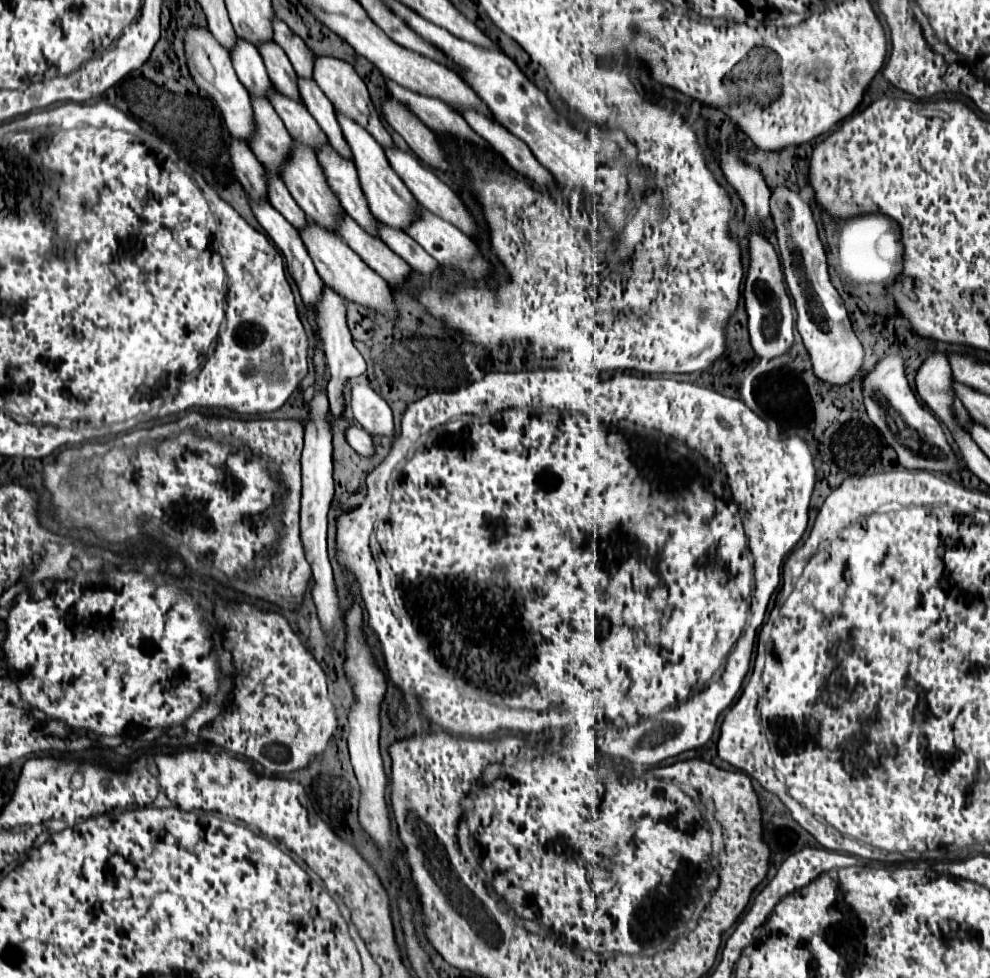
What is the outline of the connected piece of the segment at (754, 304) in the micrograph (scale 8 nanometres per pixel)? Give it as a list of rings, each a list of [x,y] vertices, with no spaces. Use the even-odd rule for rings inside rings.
[[[759,234],[751,236],[749,244],[751,266],[745,280],[745,308],[749,314],[749,334],[751,346],[761,358],[775,358],[785,354],[793,344],[793,306],[791,298],[783,284],[783,270],[779,264],[779,256],[775,254],[773,246]]]

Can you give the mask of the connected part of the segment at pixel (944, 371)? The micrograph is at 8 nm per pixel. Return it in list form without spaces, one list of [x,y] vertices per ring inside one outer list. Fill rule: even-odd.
[[[937,350],[929,352],[917,370],[915,384],[921,400],[947,428],[953,428],[955,424],[959,428],[965,428],[969,414],[965,406],[961,406],[961,400],[953,394],[951,368],[945,354]]]

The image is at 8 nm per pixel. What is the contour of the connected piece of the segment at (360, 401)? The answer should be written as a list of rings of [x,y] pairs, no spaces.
[[[365,384],[351,388],[349,406],[353,410],[355,420],[369,432],[369,434],[383,434],[393,436],[393,416],[389,404]]]

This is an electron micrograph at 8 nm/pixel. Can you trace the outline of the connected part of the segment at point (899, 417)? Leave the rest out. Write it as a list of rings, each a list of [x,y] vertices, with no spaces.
[[[901,354],[883,356],[871,372],[861,374],[859,382],[863,392],[863,404],[867,408],[871,422],[879,428],[883,438],[895,448],[899,462],[905,468],[937,470],[937,472],[953,472],[961,468],[951,446],[947,444],[947,438],[943,434],[939,420],[917,402],[905,378]]]

